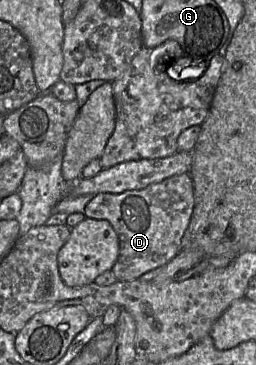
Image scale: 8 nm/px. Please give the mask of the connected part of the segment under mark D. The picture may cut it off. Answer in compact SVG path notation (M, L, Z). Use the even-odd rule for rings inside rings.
M182 173L148 185L143 189L121 193L99 193L93 195L83 214L87 218L108 221L119 239L119 256L112 272L119 281L136 280L144 273L163 267L181 250L181 240L189 225L194 208L194 187L190 173Z

